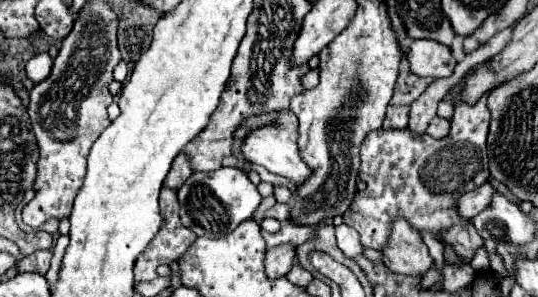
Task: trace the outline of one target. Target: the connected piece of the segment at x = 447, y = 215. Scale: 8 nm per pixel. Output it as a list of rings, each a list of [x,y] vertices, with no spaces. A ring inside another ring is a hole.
[[[487,93],[481,97],[481,101],[475,101],[473,105],[465,105],[465,101],[457,101],[451,117],[451,131],[443,139],[433,139],[429,135],[425,137],[413,137],[409,129],[403,131],[371,131],[363,145],[361,145],[361,167],[359,167],[359,179],[367,183],[367,189],[357,193],[351,207],[345,211],[343,221],[359,231],[363,247],[381,251],[387,245],[393,221],[397,217],[403,217],[409,221],[413,229],[431,231],[435,237],[445,229],[445,225],[467,225],[473,223],[473,219],[465,221],[457,213],[457,197],[461,193],[473,191],[477,185],[473,181],[489,181],[489,157],[487,157],[487,133],[489,133],[489,119],[491,113],[487,109]]]

